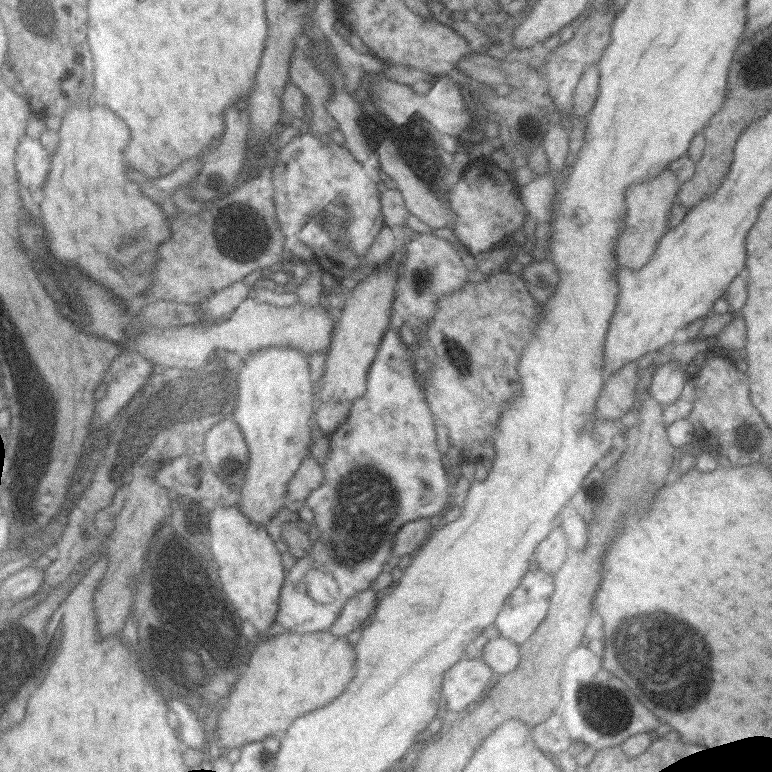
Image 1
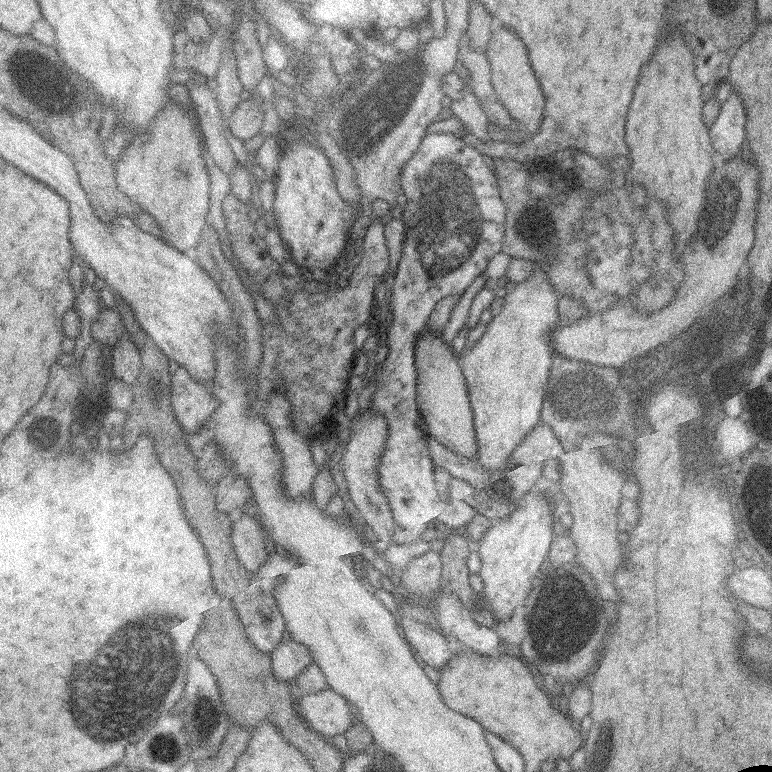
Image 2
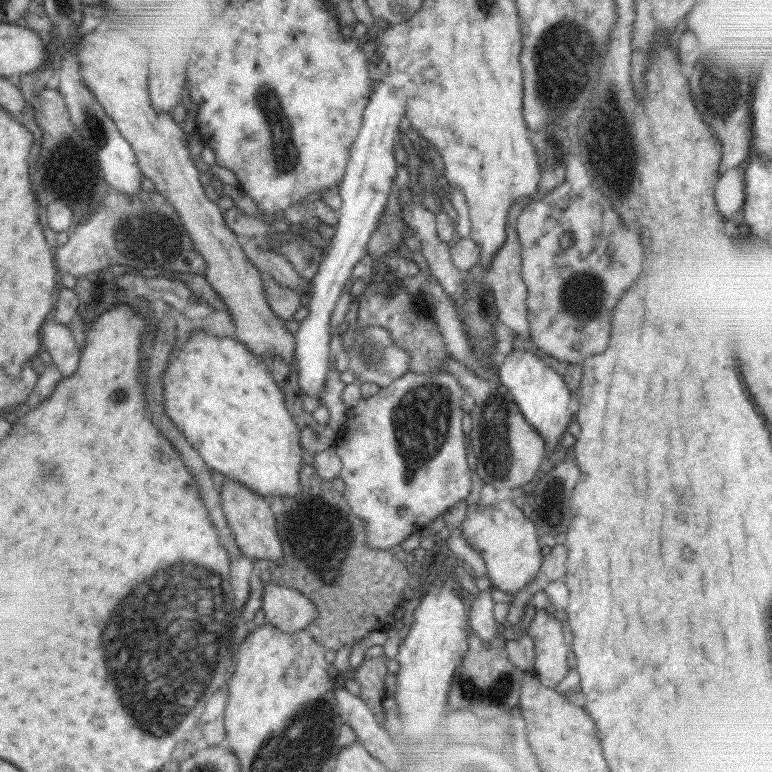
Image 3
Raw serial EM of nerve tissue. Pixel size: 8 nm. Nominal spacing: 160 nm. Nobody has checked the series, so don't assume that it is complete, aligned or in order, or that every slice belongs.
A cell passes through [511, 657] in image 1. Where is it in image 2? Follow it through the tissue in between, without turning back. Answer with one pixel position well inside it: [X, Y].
[289, 657]

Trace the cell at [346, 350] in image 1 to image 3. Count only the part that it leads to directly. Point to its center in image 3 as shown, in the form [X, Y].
[507, 540]

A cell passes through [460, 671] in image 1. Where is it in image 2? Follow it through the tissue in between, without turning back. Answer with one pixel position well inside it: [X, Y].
[326, 713]

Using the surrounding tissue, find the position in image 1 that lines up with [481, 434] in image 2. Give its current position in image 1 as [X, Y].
[299, 421]

